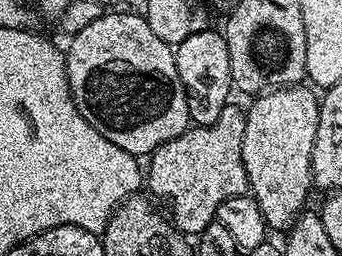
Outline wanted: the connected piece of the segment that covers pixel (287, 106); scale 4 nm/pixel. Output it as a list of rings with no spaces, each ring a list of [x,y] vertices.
[[[307,85],[280,87],[278,91],[252,98],[251,107],[246,108],[245,141],[241,153],[247,186],[272,232],[286,232],[304,214],[306,207],[303,206],[313,192],[311,162],[320,104],[314,93]]]

